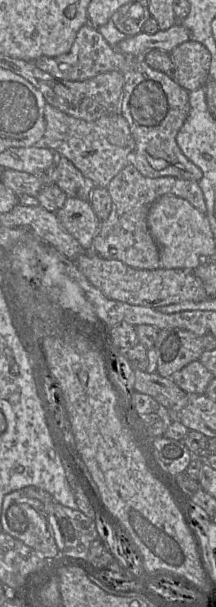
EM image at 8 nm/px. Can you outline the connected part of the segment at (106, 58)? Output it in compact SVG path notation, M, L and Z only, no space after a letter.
M87 23L77 32L75 41L68 53L57 57L40 57L33 63L37 68L56 78L68 81L84 81L111 71L118 71L126 75L133 70L136 59L138 58L132 55L116 52L98 29Z

